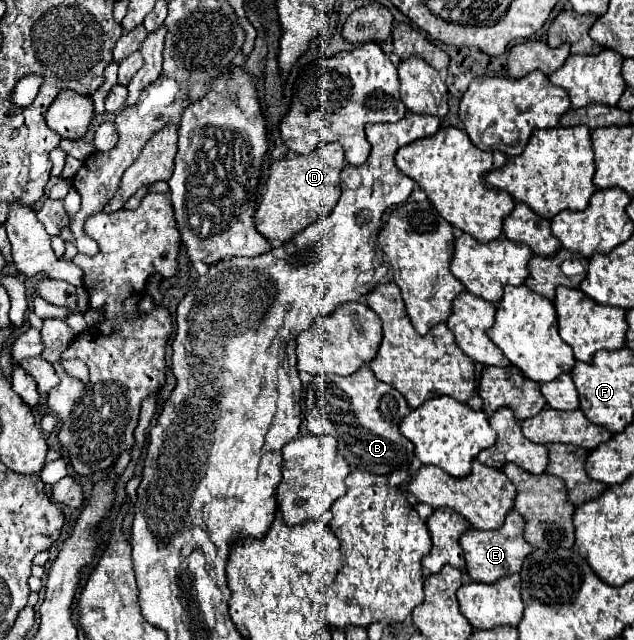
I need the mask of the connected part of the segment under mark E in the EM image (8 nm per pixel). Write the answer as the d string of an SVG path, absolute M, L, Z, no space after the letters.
M513 509L507 515L505 525L501 529L497 529L497 531L469 529L467 533L463 533L459 543L461 543L461 549L463 549L463 557L467 561L469 577L473 581L481 581L481 583L495 583L501 577L519 573L525 557L533 551L533 547L523 537L523 529L525 529L525 519Z

